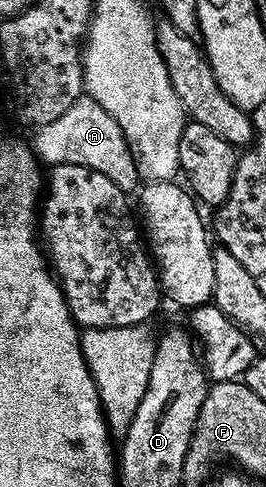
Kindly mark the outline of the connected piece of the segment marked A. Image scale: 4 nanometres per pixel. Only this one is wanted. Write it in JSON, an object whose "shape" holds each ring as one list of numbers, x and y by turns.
{"shape":[[88,95,77,97,75,103,55,119,54,122,40,126,36,130,34,152,48,166,77,165,107,175,116,186,126,193,138,188,134,158,117,121]]}

